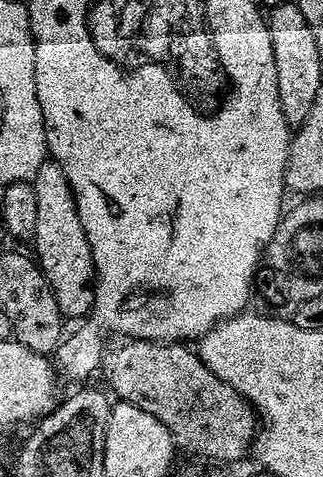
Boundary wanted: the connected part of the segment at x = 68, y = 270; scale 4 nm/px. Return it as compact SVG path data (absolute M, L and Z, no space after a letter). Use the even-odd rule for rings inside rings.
M48 160L37 172L33 183L37 192L37 232L33 239L34 253L48 284L57 296L64 319L83 320L95 308L95 288L97 275L93 252L77 212L75 193L71 191L65 172L54 160ZM39 253L39 254L38 254Z

